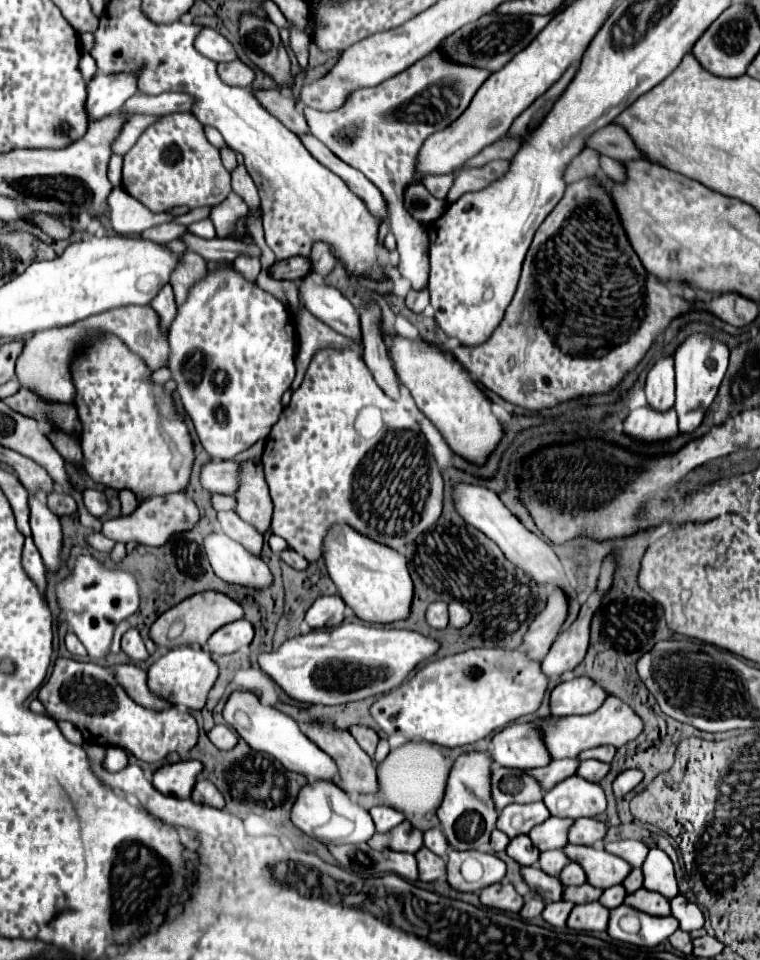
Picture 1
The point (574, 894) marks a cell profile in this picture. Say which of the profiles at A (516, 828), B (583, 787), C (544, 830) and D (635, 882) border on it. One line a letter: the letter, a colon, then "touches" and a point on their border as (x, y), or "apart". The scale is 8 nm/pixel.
A: apart
B: apart
C: apart
D: apart

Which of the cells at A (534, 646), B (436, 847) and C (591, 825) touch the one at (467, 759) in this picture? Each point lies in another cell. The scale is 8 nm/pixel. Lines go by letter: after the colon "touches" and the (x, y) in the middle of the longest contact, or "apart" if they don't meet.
A: apart
B: touches (445, 837)
C: apart

